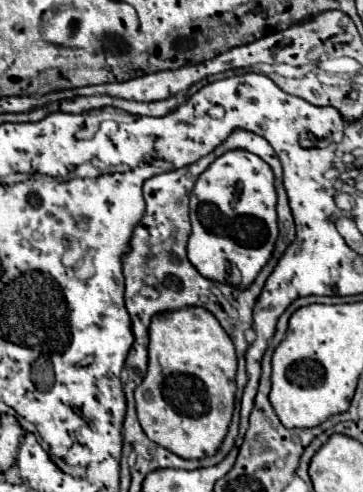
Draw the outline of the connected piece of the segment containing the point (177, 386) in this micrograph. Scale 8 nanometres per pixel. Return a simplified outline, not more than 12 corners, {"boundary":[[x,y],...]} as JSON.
{"boundary":[[205,308],[157,314],[135,390],[145,434],[213,456],[235,346]]}

